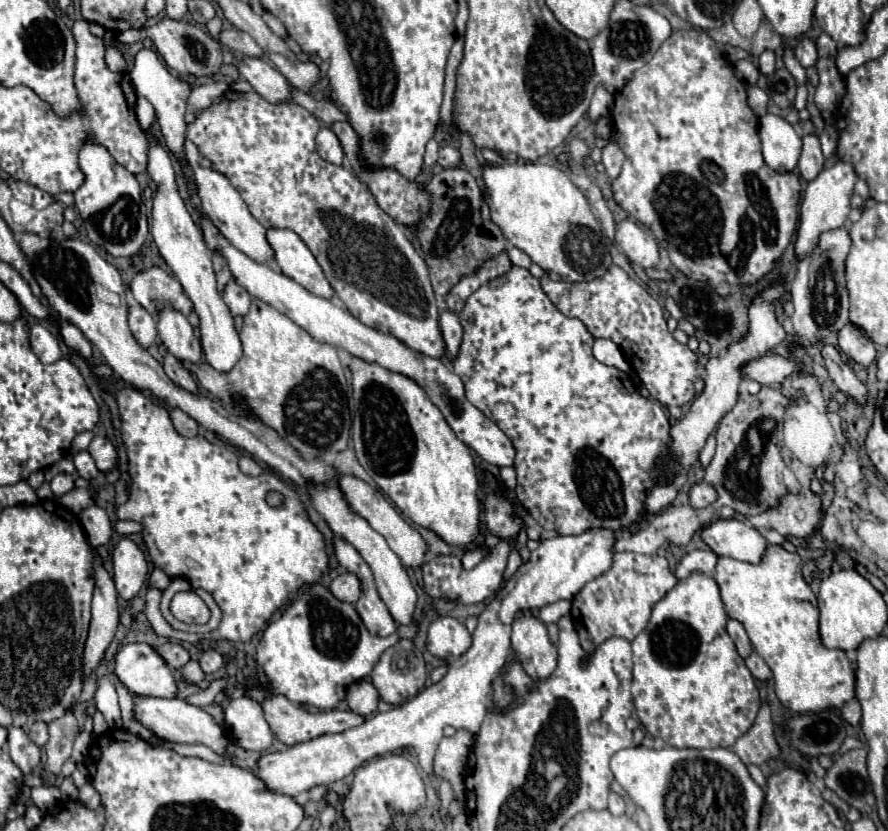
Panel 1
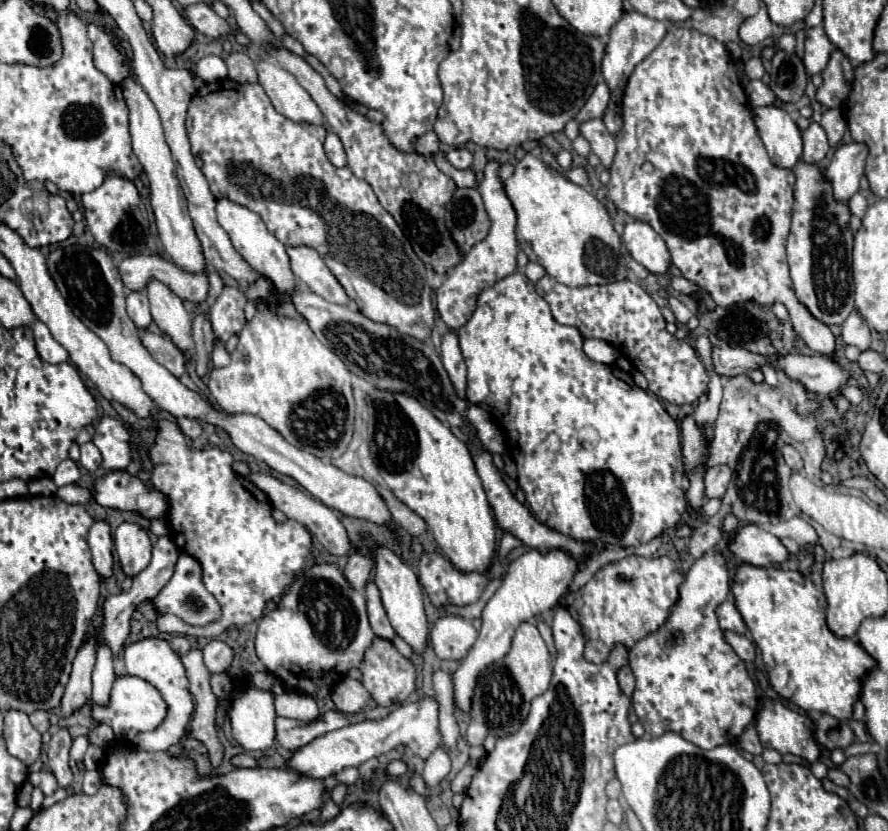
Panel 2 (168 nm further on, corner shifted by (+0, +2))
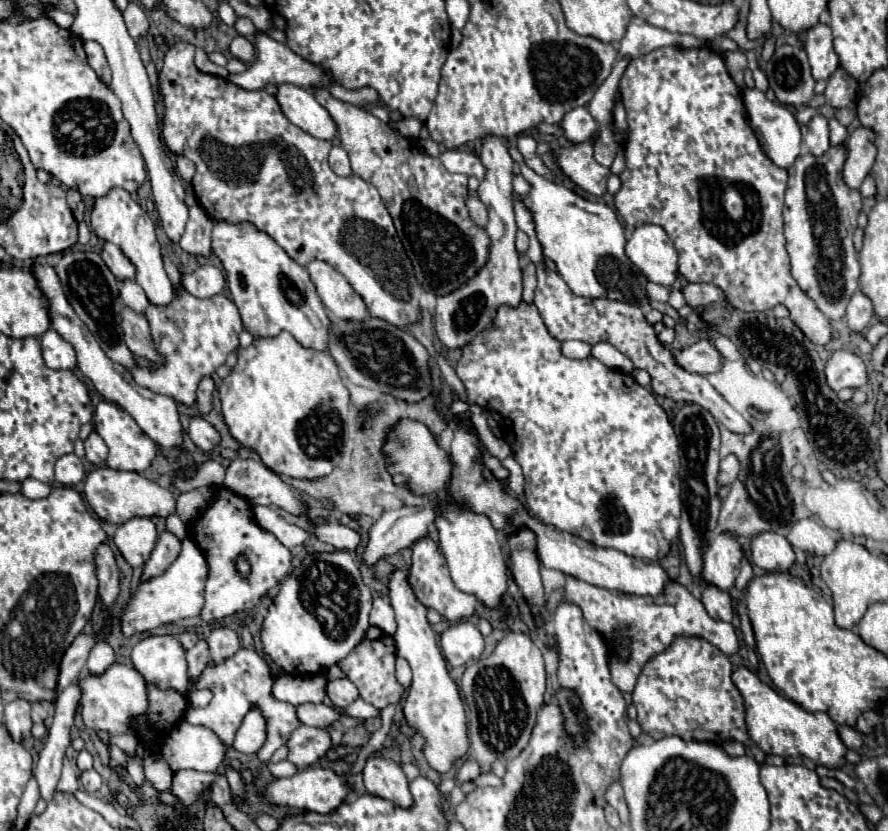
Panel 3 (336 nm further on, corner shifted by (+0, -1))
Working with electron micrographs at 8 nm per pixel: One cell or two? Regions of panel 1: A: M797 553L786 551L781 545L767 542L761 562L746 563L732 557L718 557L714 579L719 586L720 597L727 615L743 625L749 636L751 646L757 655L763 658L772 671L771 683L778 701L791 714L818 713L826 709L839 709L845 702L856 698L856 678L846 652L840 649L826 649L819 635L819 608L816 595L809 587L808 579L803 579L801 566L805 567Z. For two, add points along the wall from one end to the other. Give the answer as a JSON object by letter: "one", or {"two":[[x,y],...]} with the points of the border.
{"A":"one"}

